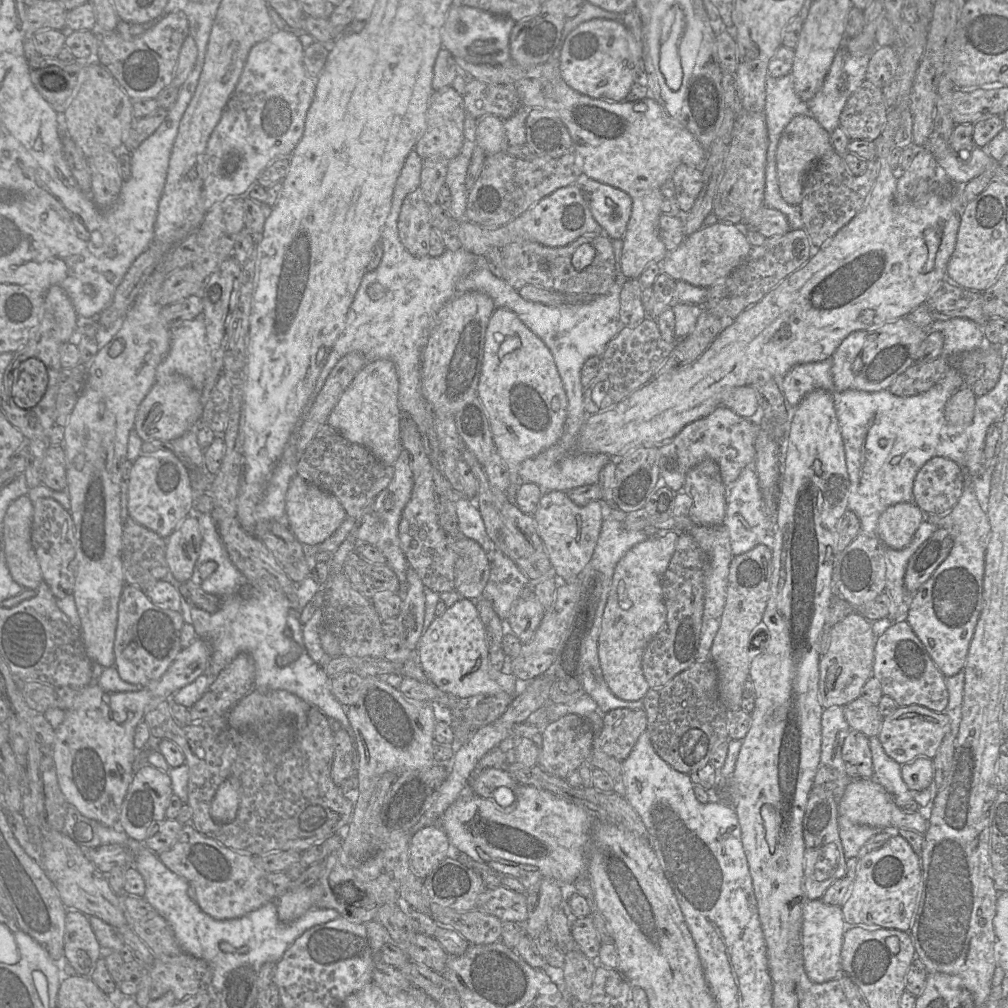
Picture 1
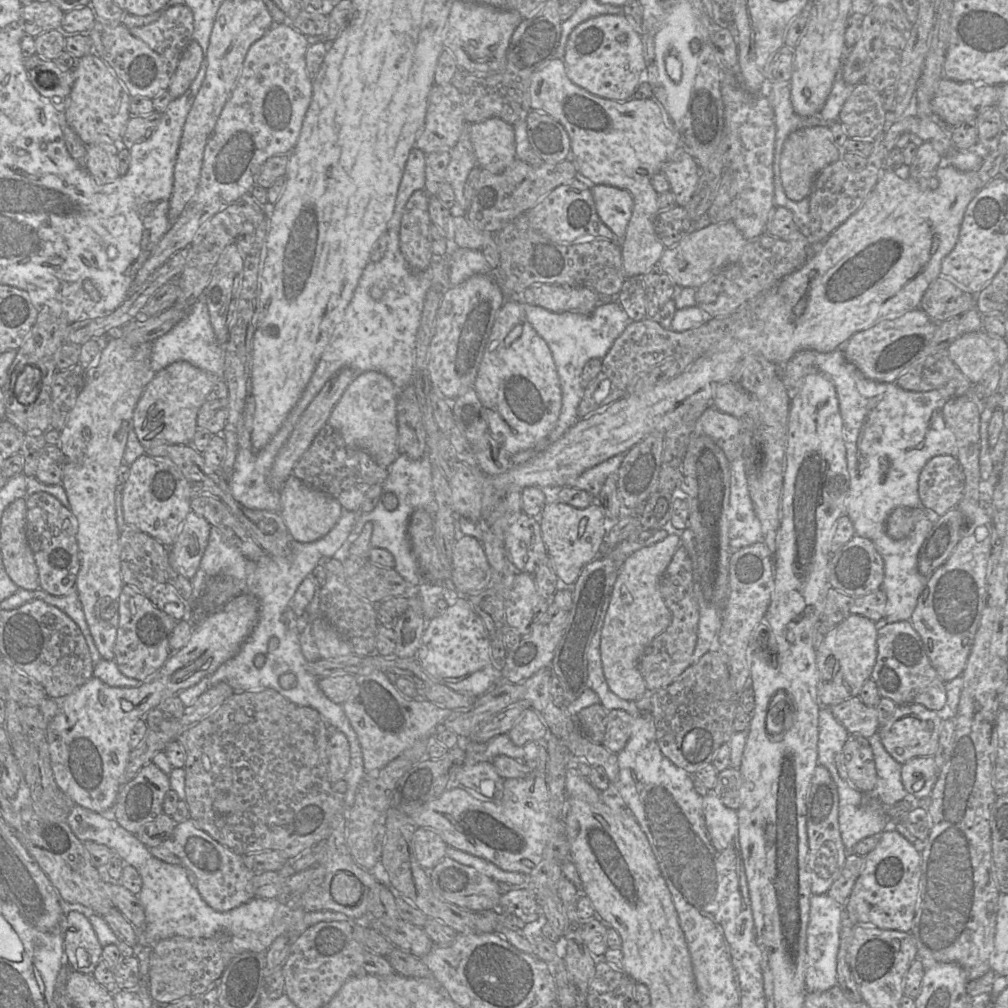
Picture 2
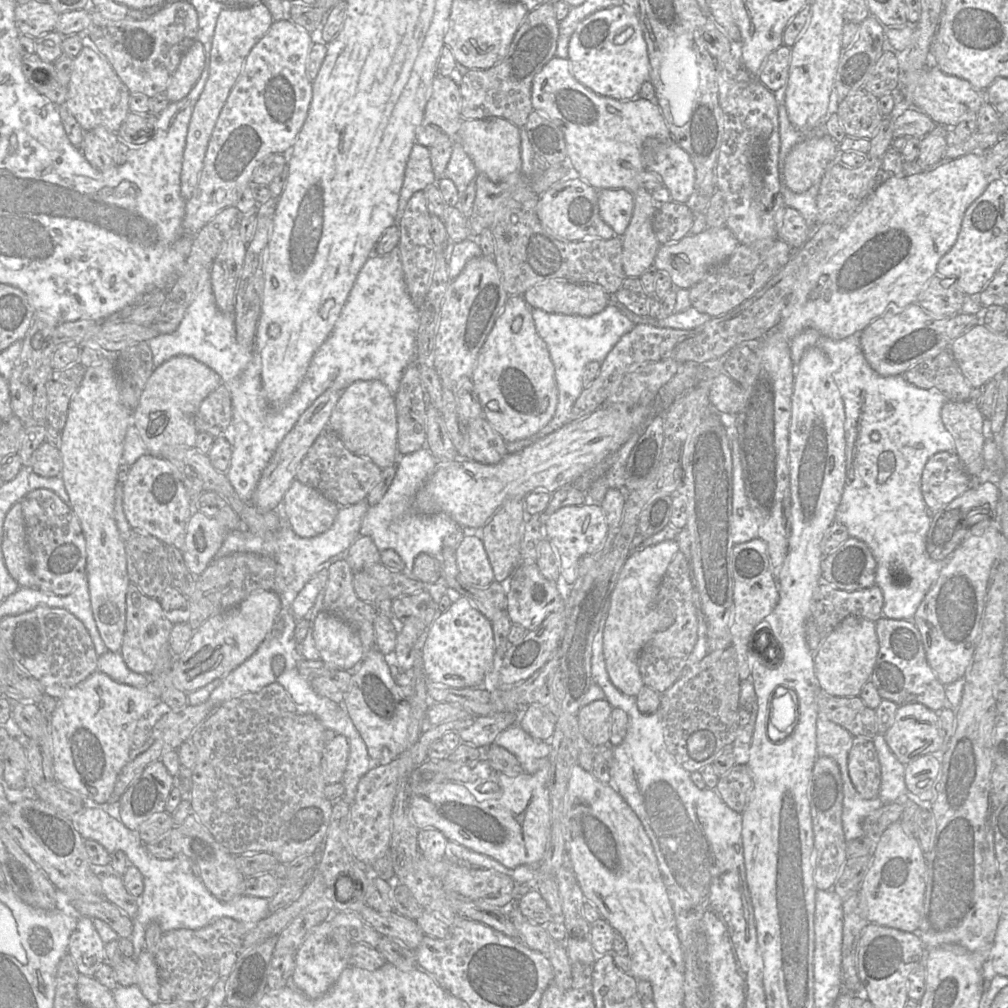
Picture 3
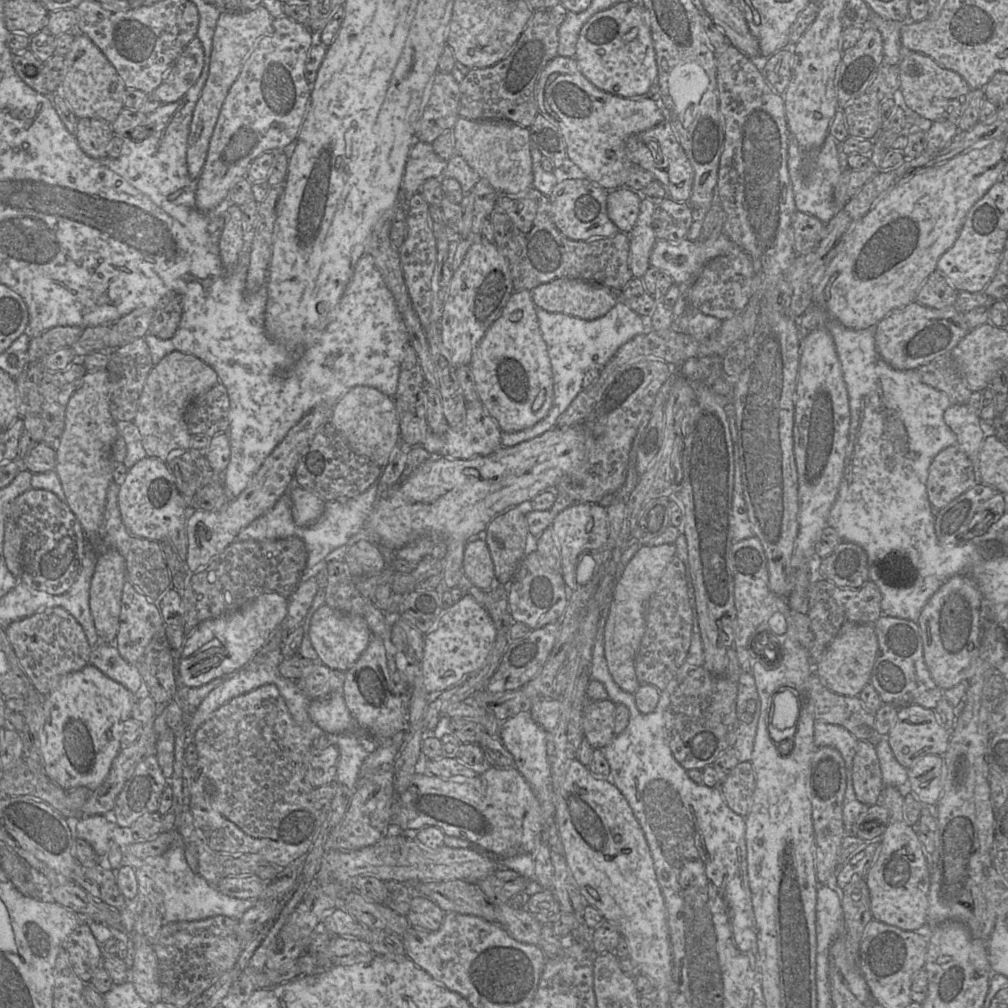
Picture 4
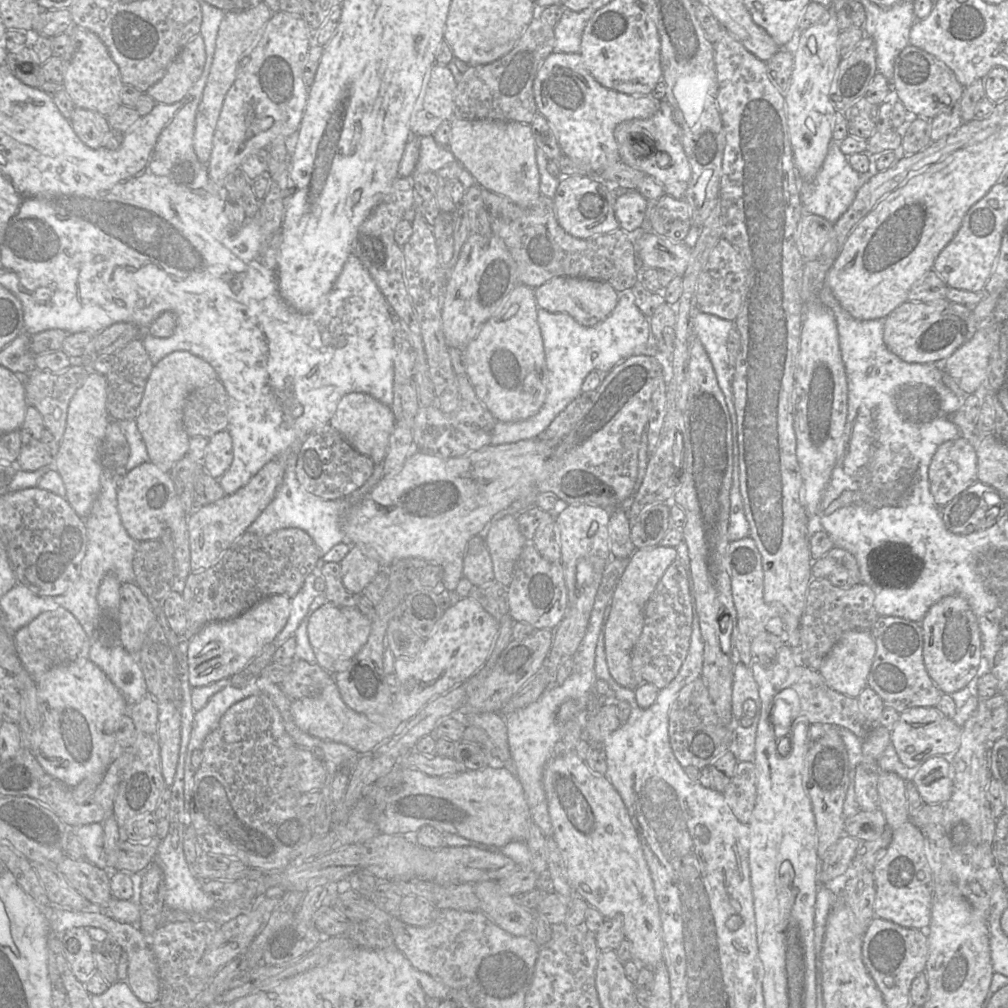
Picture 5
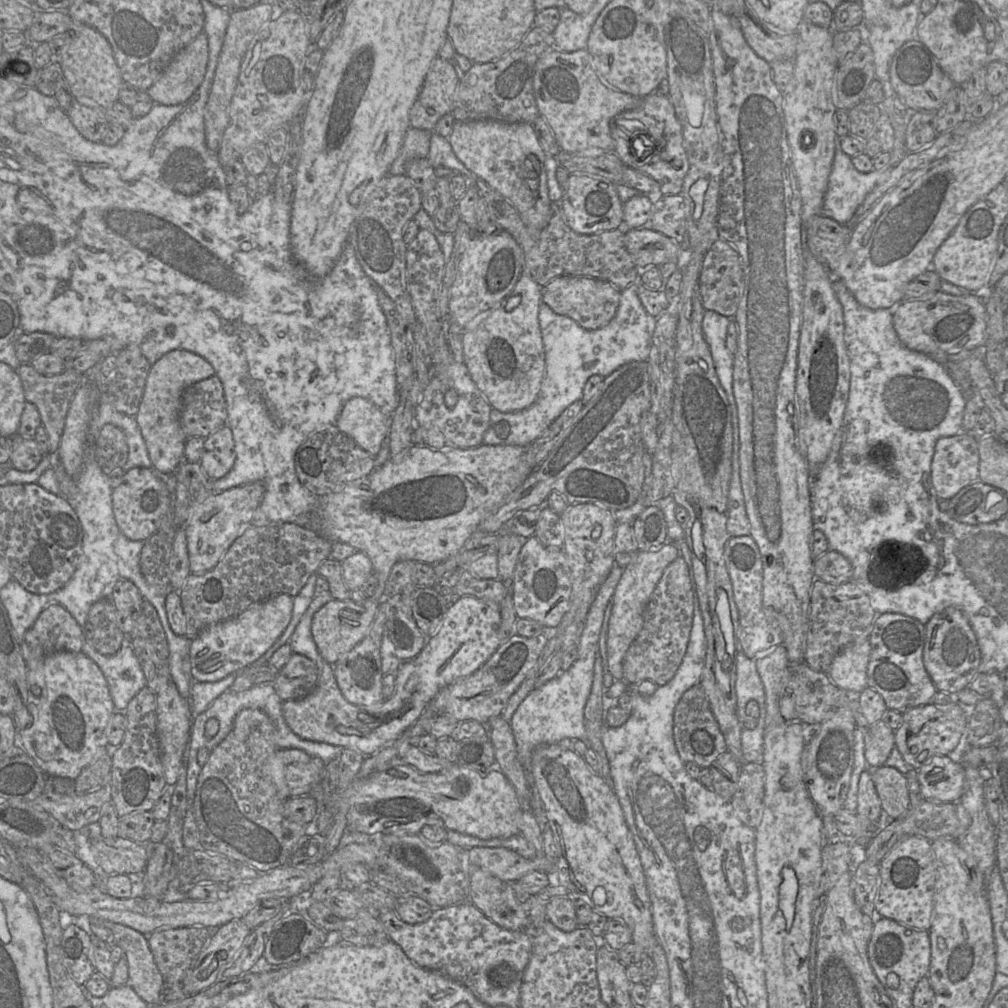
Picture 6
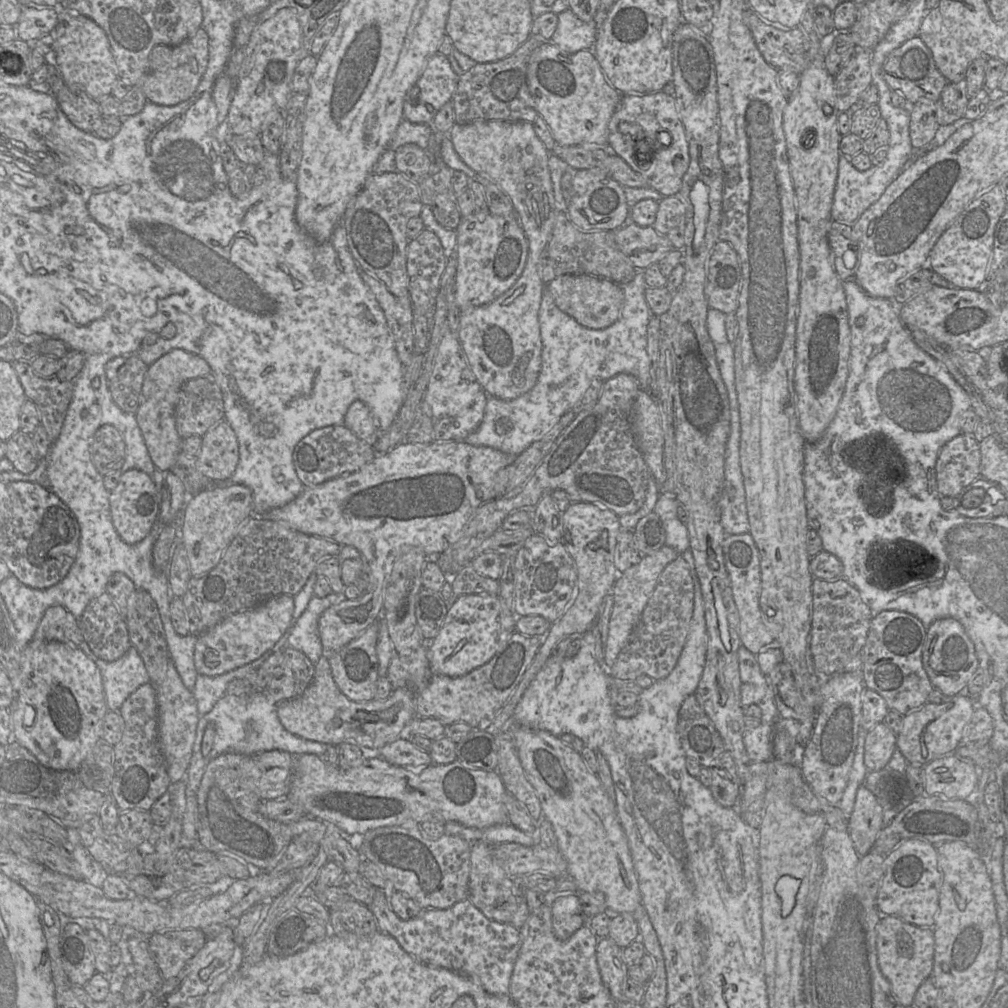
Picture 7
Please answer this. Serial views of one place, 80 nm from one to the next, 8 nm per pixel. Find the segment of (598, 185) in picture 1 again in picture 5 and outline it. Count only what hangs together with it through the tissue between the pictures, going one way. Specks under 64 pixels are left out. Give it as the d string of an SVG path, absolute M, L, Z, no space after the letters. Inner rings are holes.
M636 189L627 190L617 196L614 202L614 214L619 223L619 228L626 233L631 233L643 224L648 200Z

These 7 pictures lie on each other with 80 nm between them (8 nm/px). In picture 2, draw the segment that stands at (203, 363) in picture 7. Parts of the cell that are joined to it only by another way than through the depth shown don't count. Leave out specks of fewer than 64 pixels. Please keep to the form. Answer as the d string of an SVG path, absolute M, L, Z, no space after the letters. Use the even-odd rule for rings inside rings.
M186 361L174 362L159 372L144 389L133 413L133 430L144 449L161 444L191 444L197 416L220 377Z

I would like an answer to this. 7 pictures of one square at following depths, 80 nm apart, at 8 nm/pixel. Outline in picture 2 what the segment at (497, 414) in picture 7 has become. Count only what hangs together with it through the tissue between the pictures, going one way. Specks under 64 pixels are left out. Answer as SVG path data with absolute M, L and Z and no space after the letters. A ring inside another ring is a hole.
M501 288L506 299L516 299L522 306L526 319L537 334L547 343L556 366L562 392L562 404L559 417L551 432L534 448L520 451L509 458L511 466L518 466L529 461L548 445L558 440L578 420L578 406L583 397L582 370L590 359L602 360L614 341L622 334L627 325L632 322L619 302L614 299L599 304L591 314L577 312L551 312L540 306L524 302L519 295L511 295Z

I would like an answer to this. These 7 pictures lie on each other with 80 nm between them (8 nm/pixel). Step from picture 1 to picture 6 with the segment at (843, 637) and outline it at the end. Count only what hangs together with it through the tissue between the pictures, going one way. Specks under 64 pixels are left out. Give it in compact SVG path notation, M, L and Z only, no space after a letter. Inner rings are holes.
M868 639L845 647L833 659L827 675L838 688L858 695L868 687L867 666L870 651Z

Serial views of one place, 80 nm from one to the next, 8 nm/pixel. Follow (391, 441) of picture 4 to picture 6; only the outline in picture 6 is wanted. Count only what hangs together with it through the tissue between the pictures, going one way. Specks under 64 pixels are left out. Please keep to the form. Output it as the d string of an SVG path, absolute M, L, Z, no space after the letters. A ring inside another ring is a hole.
M353 397L343 405L335 425L375 457L388 438L390 419L371 401Z

